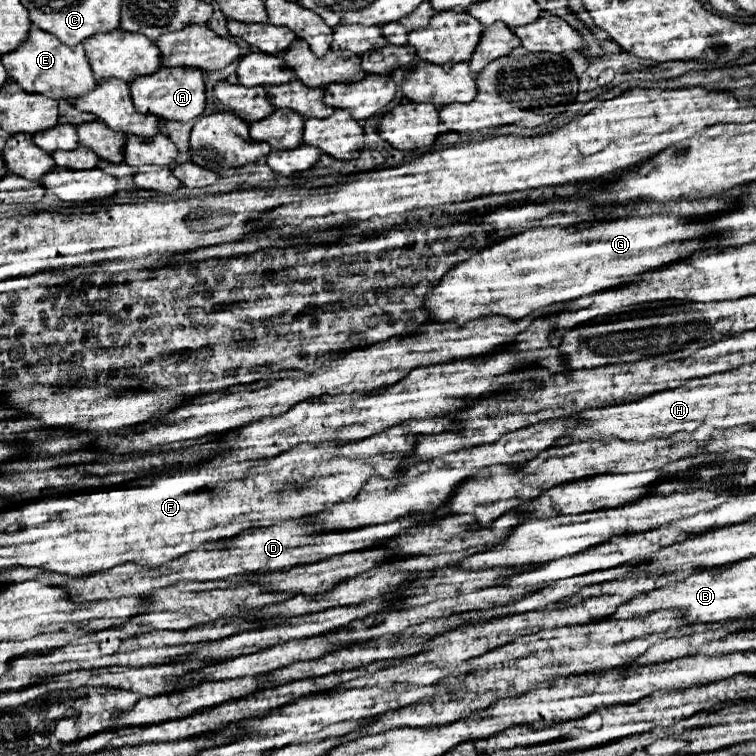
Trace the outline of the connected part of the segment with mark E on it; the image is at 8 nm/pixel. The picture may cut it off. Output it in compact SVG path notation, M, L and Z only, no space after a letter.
M32 25L28 39L22 43L22 47L18 47L12 53L2 55L2 63L8 71L8 75L24 89L30 93L42 93L42 95L50 95L54 99L74 99L80 97L88 91L92 91L98 81L88 65L88 59L84 55L84 47L76 45L76 47L66 47L64 43L60 43L58 39L54 39L54 35L36 29Z

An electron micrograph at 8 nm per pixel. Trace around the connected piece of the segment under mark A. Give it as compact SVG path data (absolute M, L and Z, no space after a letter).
M164 67L152 75L138 77L130 83L134 107L140 113L152 113L160 119L174 119L174 121L192 121L200 117L206 109L206 83L204 73L196 67Z

